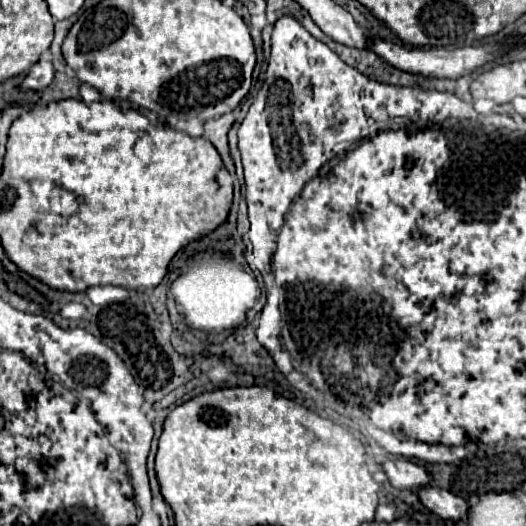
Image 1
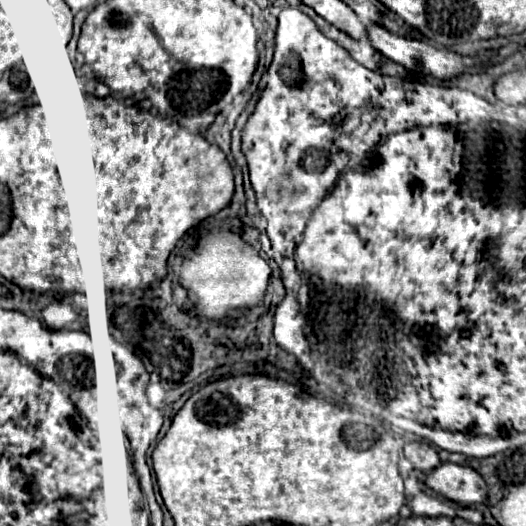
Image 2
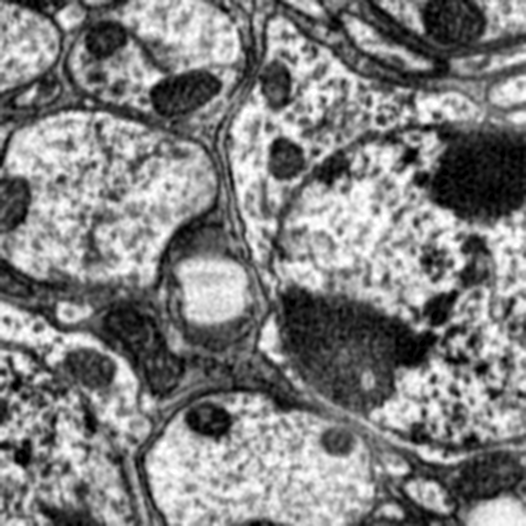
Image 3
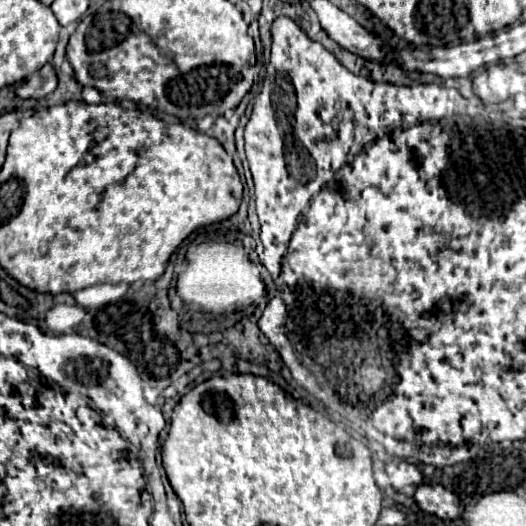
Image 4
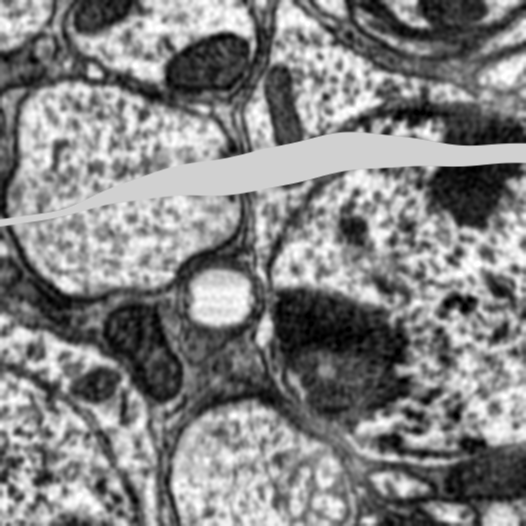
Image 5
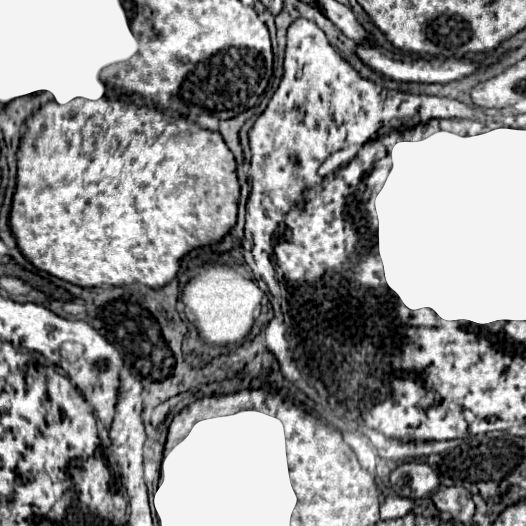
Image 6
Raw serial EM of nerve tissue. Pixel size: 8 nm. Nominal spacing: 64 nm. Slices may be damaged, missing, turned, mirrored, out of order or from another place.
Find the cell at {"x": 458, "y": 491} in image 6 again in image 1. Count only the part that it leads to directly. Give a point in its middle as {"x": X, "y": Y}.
{"x": 442, "y": 503}

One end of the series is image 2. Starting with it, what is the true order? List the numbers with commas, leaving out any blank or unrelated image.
2, 3, 4, 1, 5, 6

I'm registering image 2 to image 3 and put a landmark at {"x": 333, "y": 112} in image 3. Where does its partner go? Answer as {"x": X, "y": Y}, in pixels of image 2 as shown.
{"x": 354, "y": 109}

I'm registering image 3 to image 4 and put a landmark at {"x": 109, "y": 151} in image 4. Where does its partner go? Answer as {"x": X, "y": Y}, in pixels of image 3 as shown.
{"x": 102, "y": 155}

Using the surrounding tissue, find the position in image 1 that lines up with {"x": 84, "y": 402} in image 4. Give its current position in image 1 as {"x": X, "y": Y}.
{"x": 81, "y": 403}

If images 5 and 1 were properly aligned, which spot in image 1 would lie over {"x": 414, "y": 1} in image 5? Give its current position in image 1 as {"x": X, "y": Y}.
{"x": 411, "y": 15}

